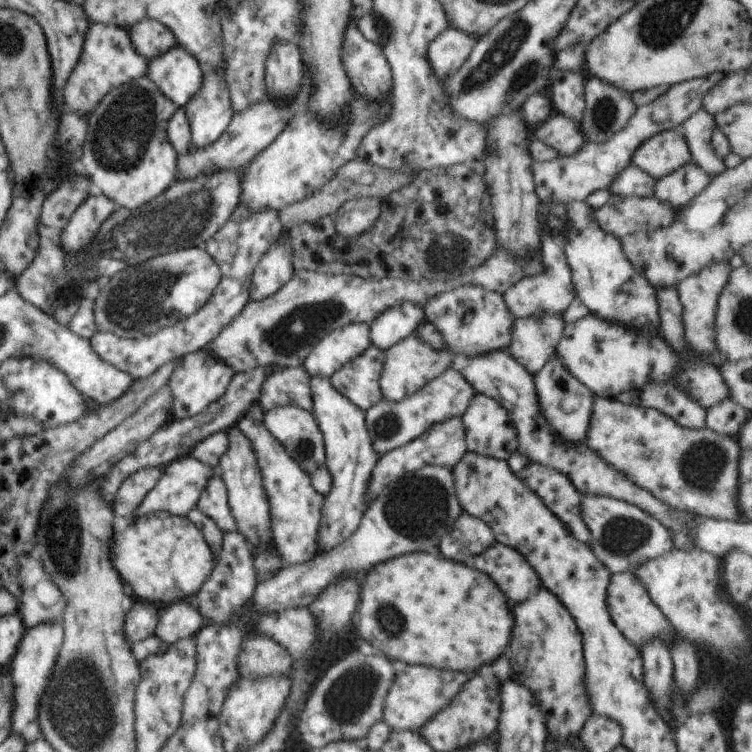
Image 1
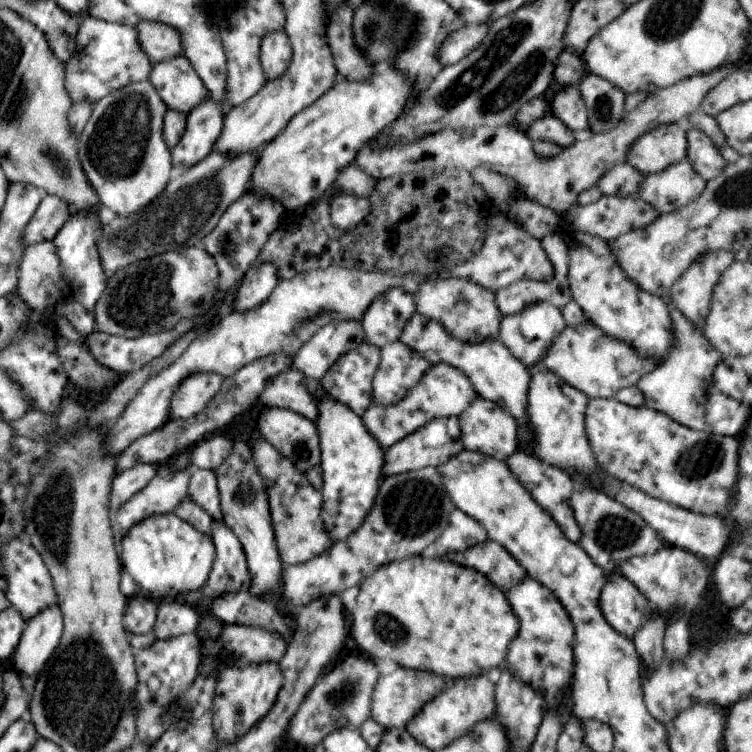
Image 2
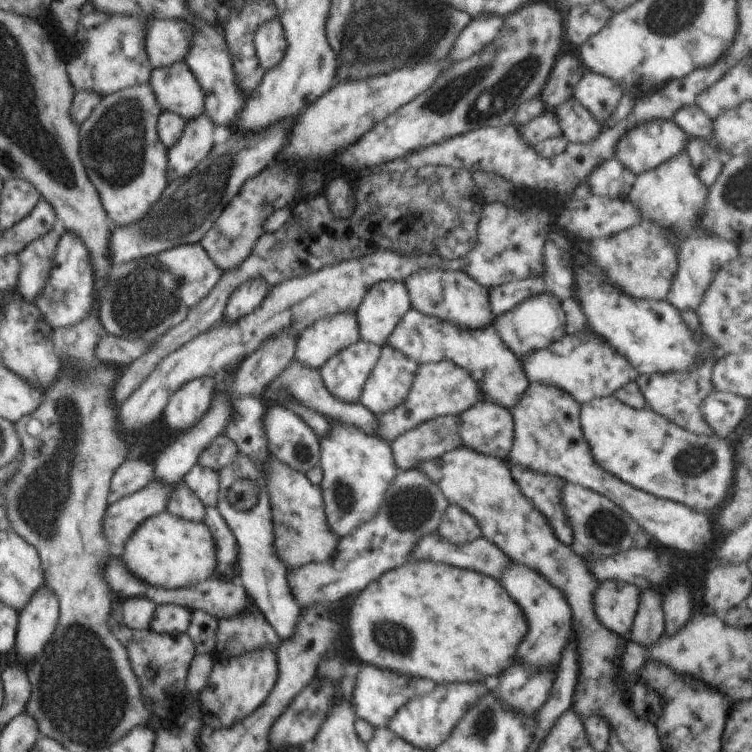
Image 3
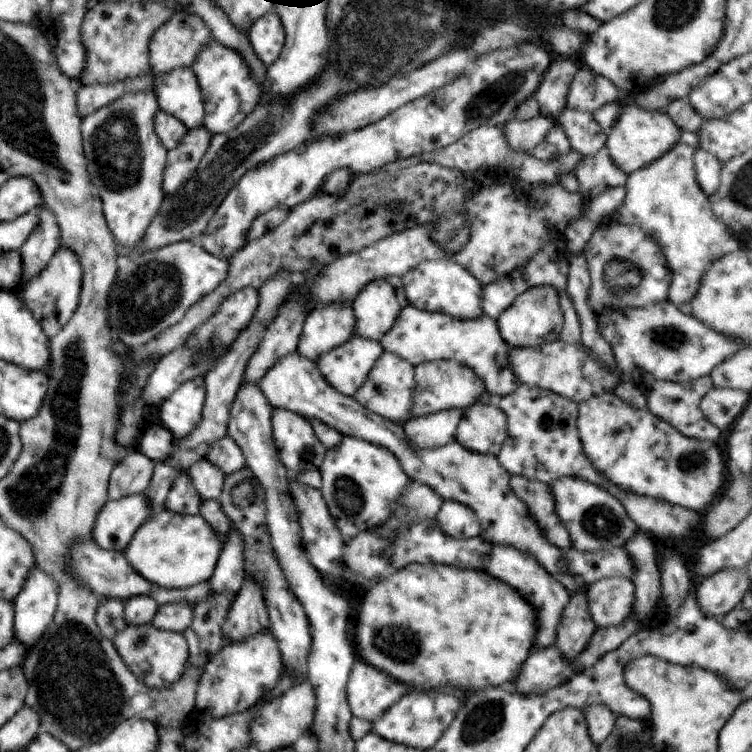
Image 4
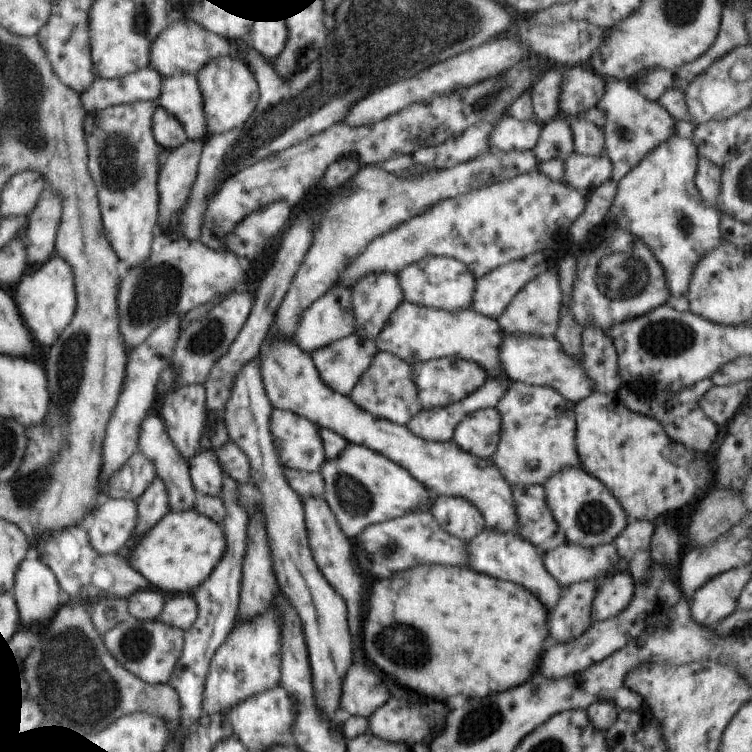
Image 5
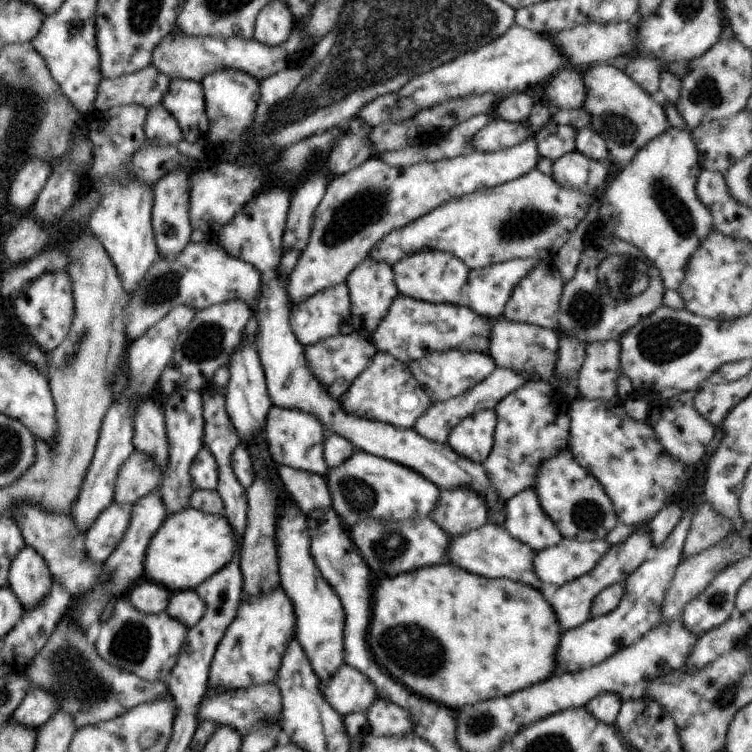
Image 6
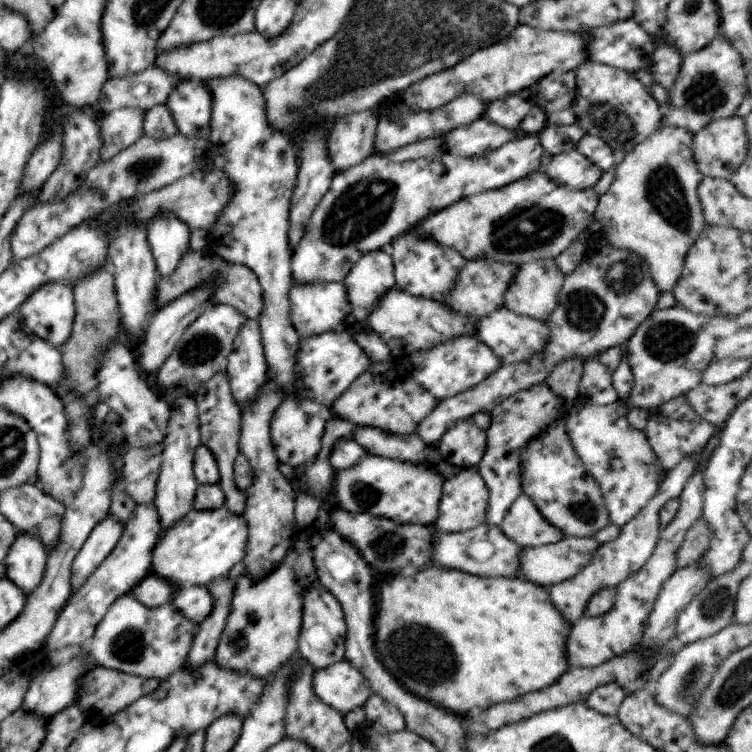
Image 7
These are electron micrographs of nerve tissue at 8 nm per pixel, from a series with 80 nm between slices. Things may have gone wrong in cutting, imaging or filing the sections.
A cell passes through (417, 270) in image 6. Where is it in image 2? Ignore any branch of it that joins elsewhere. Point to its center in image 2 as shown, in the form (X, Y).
(469, 312)

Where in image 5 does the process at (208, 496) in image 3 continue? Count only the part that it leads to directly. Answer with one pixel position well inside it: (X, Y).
(207, 475)

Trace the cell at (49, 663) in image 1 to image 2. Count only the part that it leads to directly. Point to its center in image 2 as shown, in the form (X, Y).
(43, 632)

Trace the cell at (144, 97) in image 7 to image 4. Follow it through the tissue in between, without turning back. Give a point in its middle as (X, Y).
(92, 97)

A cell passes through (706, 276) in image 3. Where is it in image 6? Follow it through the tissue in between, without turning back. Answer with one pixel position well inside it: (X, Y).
(653, 203)

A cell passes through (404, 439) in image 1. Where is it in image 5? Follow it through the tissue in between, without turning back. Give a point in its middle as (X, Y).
(444, 381)

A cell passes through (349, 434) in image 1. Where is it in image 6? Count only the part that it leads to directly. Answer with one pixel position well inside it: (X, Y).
(367, 486)

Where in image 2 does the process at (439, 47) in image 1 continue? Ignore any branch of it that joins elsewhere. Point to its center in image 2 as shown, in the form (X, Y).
(456, 47)

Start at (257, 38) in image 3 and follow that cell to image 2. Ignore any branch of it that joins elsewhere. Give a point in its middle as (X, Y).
(277, 50)

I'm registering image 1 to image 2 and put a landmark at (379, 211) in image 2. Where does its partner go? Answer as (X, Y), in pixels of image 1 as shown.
(379, 211)

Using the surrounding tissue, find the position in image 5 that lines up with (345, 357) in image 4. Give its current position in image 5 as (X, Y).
(345, 357)

